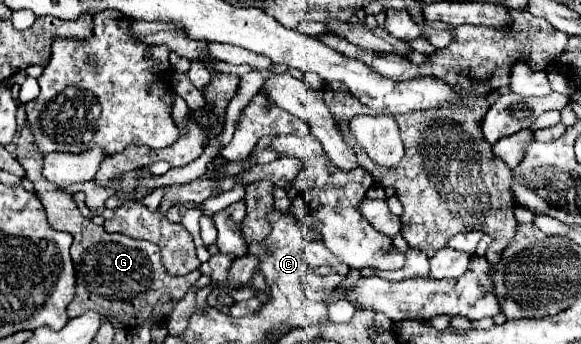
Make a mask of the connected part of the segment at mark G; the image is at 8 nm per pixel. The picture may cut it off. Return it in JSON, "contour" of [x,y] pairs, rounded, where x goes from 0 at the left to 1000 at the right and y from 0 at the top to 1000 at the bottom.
{"contour":[[[43,363],[29,410],[29,468],[43,485],[43,520],[50,520],[60,538],[60,561],[67,567],[81,613],[84,654],[98,672],[115,672],[126,683],[122,747],[133,794],[133,840],[126,875],[115,892],[119,922],[139,916],[150,898],[160,898],[174,916],[181,904],[191,904],[198,910],[212,951],[236,951],[246,933],[260,927],[260,904],[274,892],[281,875],[291,869],[308,875],[318,858],[318,846],[346,805],[343,788],[329,788],[315,805],[294,799],[281,776],[277,730],[267,706],[236,701],[208,677],[184,677],[174,654],[164,654],[157,637],[143,631],[122,567],[108,561],[102,544],[74,520],[71,509],[74,445],[60,433],[50,363]]]}

